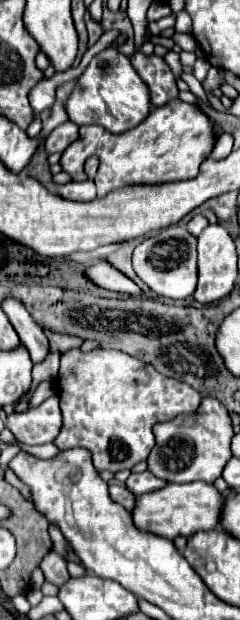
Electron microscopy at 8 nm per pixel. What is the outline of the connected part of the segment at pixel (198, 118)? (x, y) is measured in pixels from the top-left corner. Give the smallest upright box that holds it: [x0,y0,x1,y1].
[62,99,218,197]

